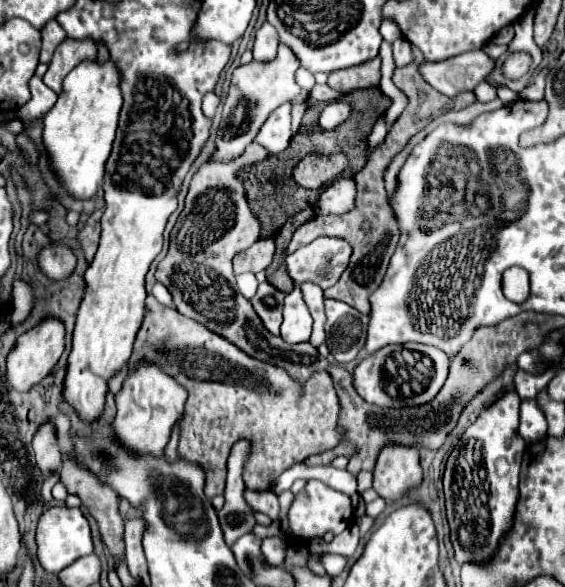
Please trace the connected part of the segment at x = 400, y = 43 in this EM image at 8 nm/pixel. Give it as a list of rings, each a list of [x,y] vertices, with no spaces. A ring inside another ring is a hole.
[[[397,39],[395,43],[393,43],[393,57],[395,57],[395,65],[397,67],[403,67],[403,65],[407,65],[413,57],[411,57],[411,45],[407,43],[407,39]]]

